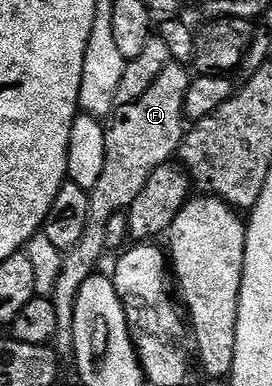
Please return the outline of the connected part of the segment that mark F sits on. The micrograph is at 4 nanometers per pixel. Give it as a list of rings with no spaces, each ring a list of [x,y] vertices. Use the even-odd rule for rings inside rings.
[[[157,36],[148,40],[141,56],[127,62],[121,84],[117,88],[115,107],[105,122],[105,166],[96,186],[89,191],[91,211],[89,220],[85,220],[85,236],[81,236],[79,243],[62,255],[63,263],[59,266],[55,287],[49,291],[51,303],[57,308],[59,329],[55,333],[53,346],[60,355],[72,353],[71,329],[77,292],[81,292],[81,284],[85,284],[85,280],[89,280],[98,271],[95,269],[105,255],[105,224],[109,224],[109,216],[130,208],[133,200],[137,200],[141,188],[145,188],[145,180],[149,180],[149,176],[153,176],[159,166],[172,161],[183,142],[183,104],[192,79],[187,69],[184,63],[173,60],[169,48]]]

